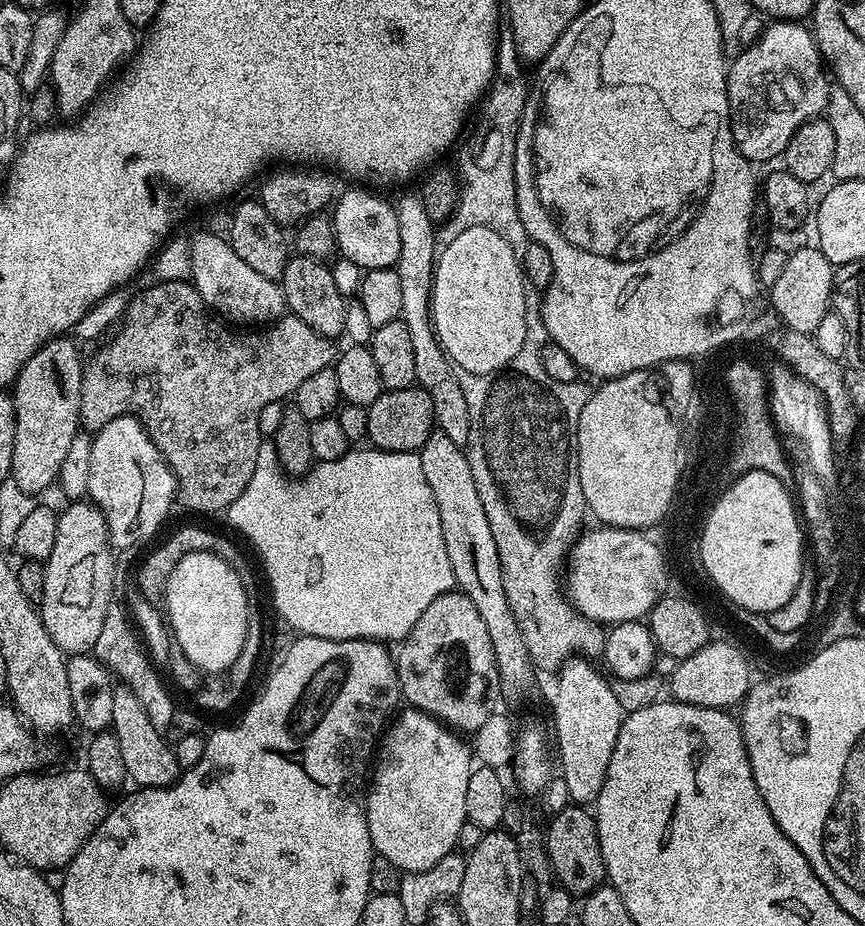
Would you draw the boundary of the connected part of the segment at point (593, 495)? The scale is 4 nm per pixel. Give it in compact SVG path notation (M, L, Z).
M671 360L665 364L656 364L653 368L643 368L637 372L631 372L625 376L616 376L612 380L604 380L601 388L589 395L586 406L582 406L582 414L578 418L578 434L576 435L576 453L578 454L578 474L582 482L582 494L589 513L597 516L601 525L610 528L634 528L646 530L652 525L652 520L656 520L661 512L664 512L665 505L668 504L671 496L673 476L676 476L673 457L676 450L677 417L681 417L683 410L687 409L693 402L692 387L696 384L696 376L692 373L693 365L686 360Z

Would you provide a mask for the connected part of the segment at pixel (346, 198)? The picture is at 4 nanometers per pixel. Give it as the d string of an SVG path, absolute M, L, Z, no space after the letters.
M348 188L339 193L330 212L336 231L336 246L339 255L344 255L360 270L390 268L398 262L398 250L402 241L398 234L398 214L390 199L383 200L376 192L364 188Z

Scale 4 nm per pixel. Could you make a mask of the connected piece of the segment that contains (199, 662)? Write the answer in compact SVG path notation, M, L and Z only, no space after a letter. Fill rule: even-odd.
M213 552L186 554L186 558L174 566L174 574L170 574L163 603L168 608L166 619L172 630L175 647L182 649L186 658L190 658L190 662L194 662L194 666L198 666L205 674L226 671L239 658L247 636L248 602L247 592L238 574L221 556Z

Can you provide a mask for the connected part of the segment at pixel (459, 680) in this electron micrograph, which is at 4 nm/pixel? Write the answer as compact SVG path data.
M459 590L442 594L422 612L422 618L414 622L414 630L399 641L400 653L395 653L396 673L400 679L401 697L411 707L430 714L441 724L457 733L473 734L497 711L496 700L501 699L500 675L494 658L494 646L486 631L486 622L478 614L474 602Z

